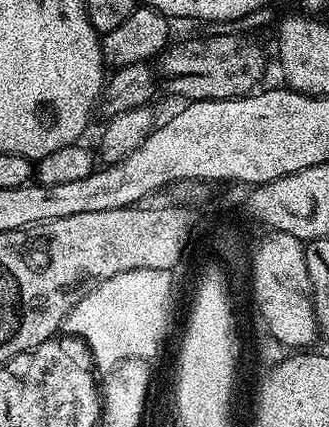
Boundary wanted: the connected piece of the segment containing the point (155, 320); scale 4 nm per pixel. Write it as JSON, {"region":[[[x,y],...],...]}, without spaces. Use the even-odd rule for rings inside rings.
{"region":[[[135,269],[99,282],[95,287],[89,288],[80,302],[68,312],[63,328],[71,336],[86,342],[92,352],[92,364],[97,370],[111,371],[123,361],[135,357],[152,359],[168,333],[168,316],[172,313],[172,276],[166,269]]]}

